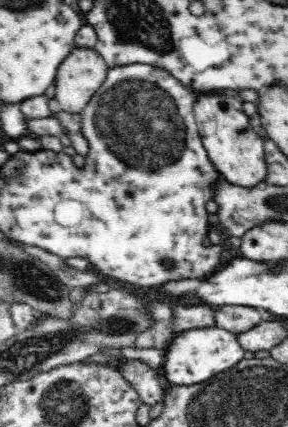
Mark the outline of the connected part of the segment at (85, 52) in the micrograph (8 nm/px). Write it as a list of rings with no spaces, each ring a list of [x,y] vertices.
[[[75,46],[55,74],[55,97],[66,113],[80,114],[107,79],[107,62],[94,50]]]

